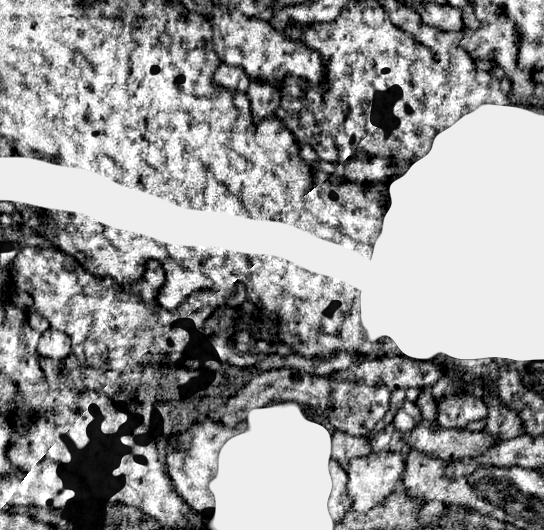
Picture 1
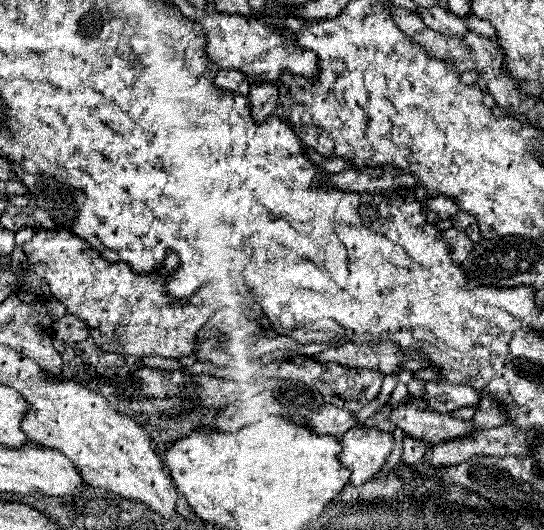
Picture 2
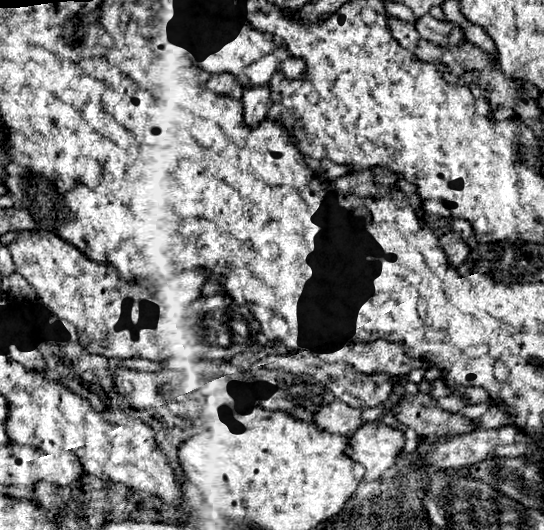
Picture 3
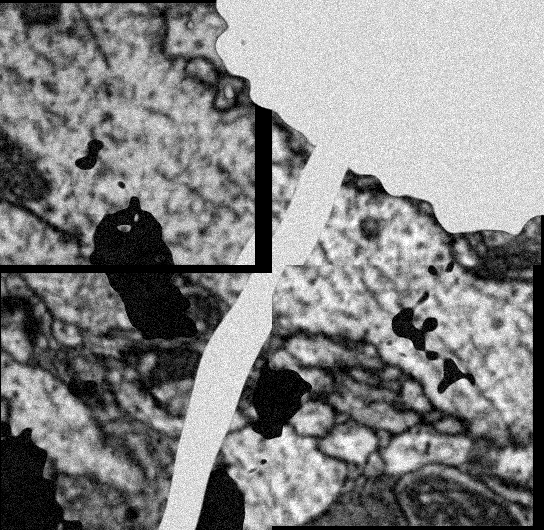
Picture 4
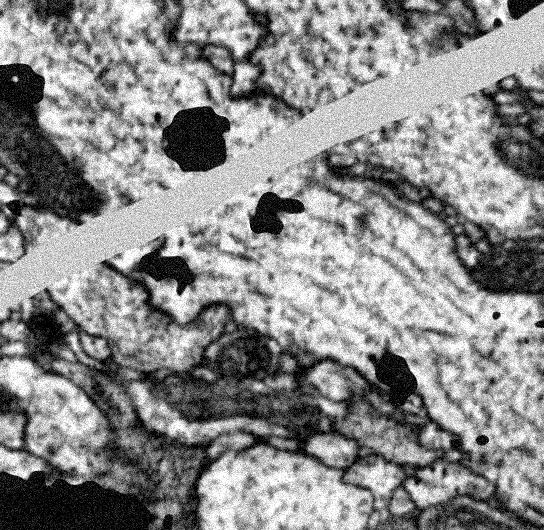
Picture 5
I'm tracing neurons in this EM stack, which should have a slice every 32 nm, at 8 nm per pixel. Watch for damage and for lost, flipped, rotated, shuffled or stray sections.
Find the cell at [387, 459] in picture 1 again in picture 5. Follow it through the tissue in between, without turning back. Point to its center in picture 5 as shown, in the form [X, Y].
[372, 472]

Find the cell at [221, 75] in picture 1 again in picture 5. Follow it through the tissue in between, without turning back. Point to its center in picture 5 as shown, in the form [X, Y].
[217, 55]

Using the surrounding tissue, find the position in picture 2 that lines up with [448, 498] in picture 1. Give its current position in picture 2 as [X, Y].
[441, 480]

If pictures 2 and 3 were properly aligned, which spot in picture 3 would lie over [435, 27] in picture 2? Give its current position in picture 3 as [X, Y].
[427, 33]

